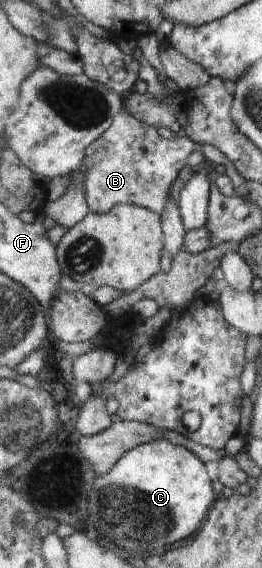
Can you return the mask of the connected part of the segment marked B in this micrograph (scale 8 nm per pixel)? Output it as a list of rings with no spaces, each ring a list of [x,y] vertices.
[[[124,108],[119,110],[113,116],[111,126],[87,146],[78,170],[63,178],[52,178],[44,186],[48,201],[61,198],[71,184],[71,178],[83,170],[85,178],[81,178],[81,184],[87,208],[91,212],[101,214],[109,212],[115,205],[135,205],[161,215],[161,210],[170,198],[171,185],[176,178],[184,175],[185,162],[196,150],[196,142],[184,133],[164,139],[157,130],[139,122]]]

